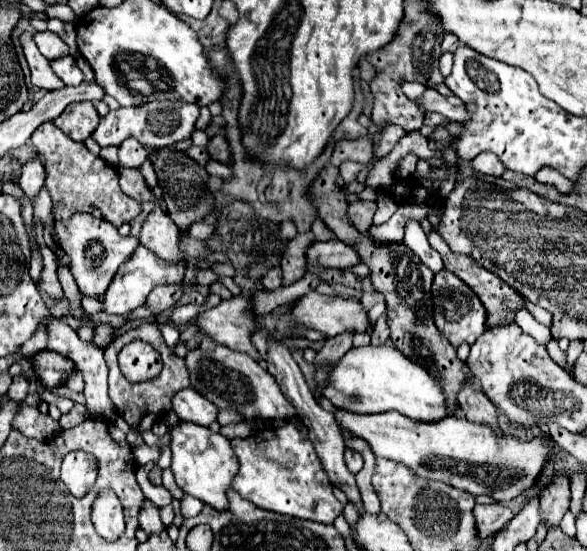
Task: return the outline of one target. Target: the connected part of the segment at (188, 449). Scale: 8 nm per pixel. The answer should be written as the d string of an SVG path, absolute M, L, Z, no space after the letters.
M179 421L177 425L169 427L169 437L171 437L171 471L175 475L177 485L201 499L203 503L215 507L215 509L225 509L227 507L227 497L225 491L231 487L231 479L233 473L237 473L239 469L239 461L235 451L229 445L229 439L223 437L221 433L213 433L209 431L209 427L197 425L197 423L189 423L189 421Z

